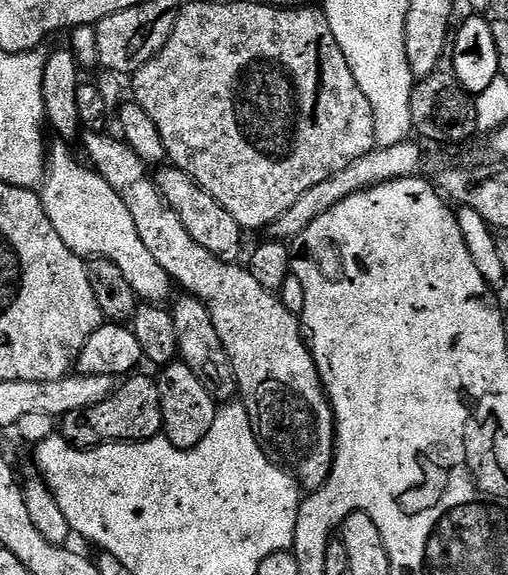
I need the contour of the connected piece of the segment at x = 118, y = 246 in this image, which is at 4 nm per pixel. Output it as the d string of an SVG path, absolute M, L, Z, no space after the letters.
M57 144L49 146L46 163L47 174L40 186L42 206L48 219L52 219L52 227L56 227L56 235L60 235L60 239L64 239L64 243L68 243L68 247L73 253L77 253L83 259L106 257L112 263L116 263L116 267L120 267L120 271L124 271L124 279L128 279L128 283L132 283L132 291L136 291L143 302L165 302L165 297L169 295L170 289L172 290L170 276L166 274L164 267L160 267L160 263L156 263L156 259L148 251L148 247L144 247L140 234L136 232L136 223L132 223L132 214L129 213L128 207L124 207L124 199L120 199L120 195L116 195L116 191L112 191L112 187L108 187L108 183L104 183L101 175L95 173L81 160L78 162L74 158L69 144Z

